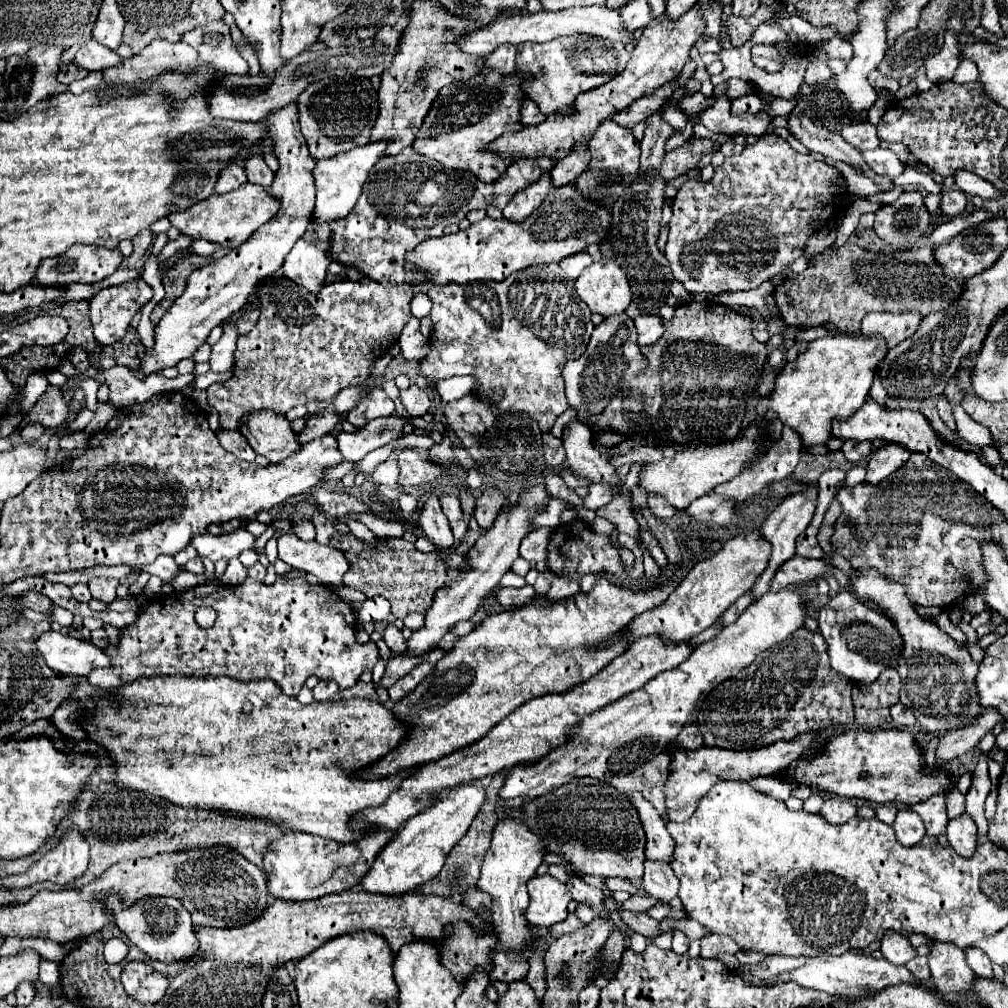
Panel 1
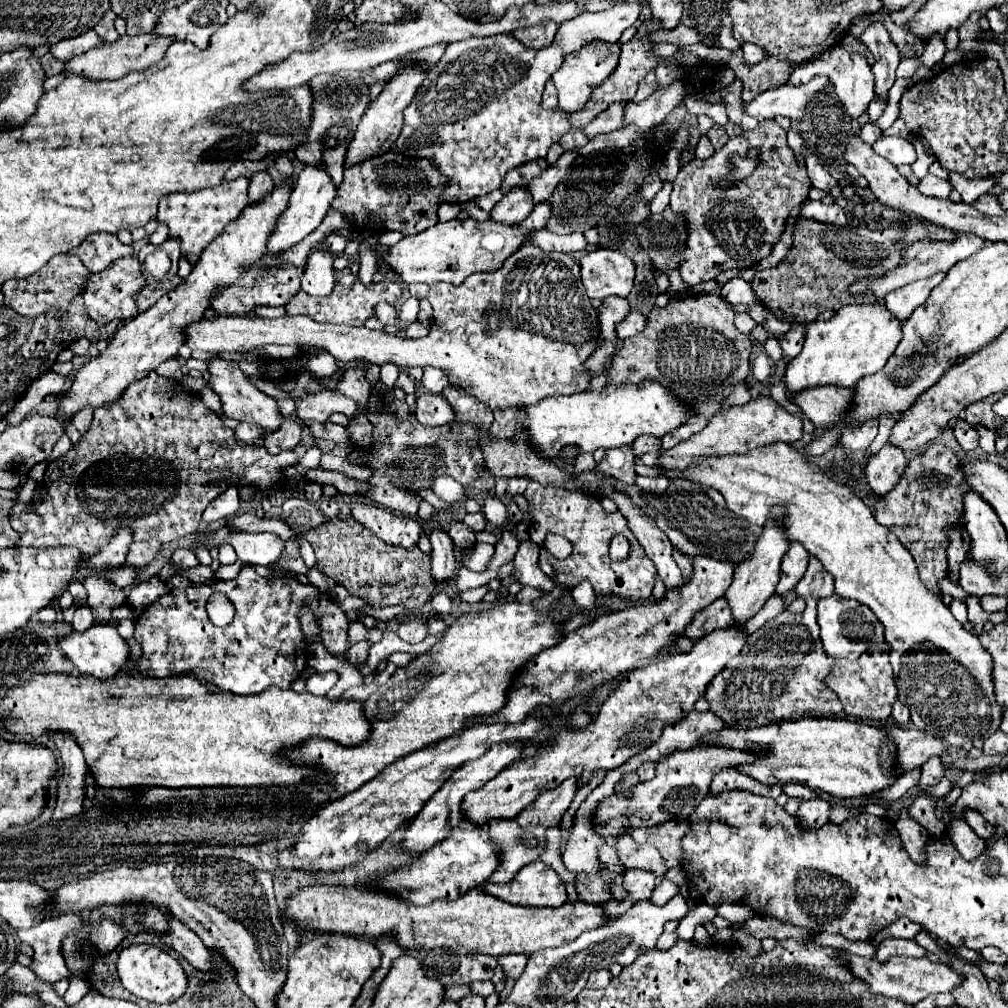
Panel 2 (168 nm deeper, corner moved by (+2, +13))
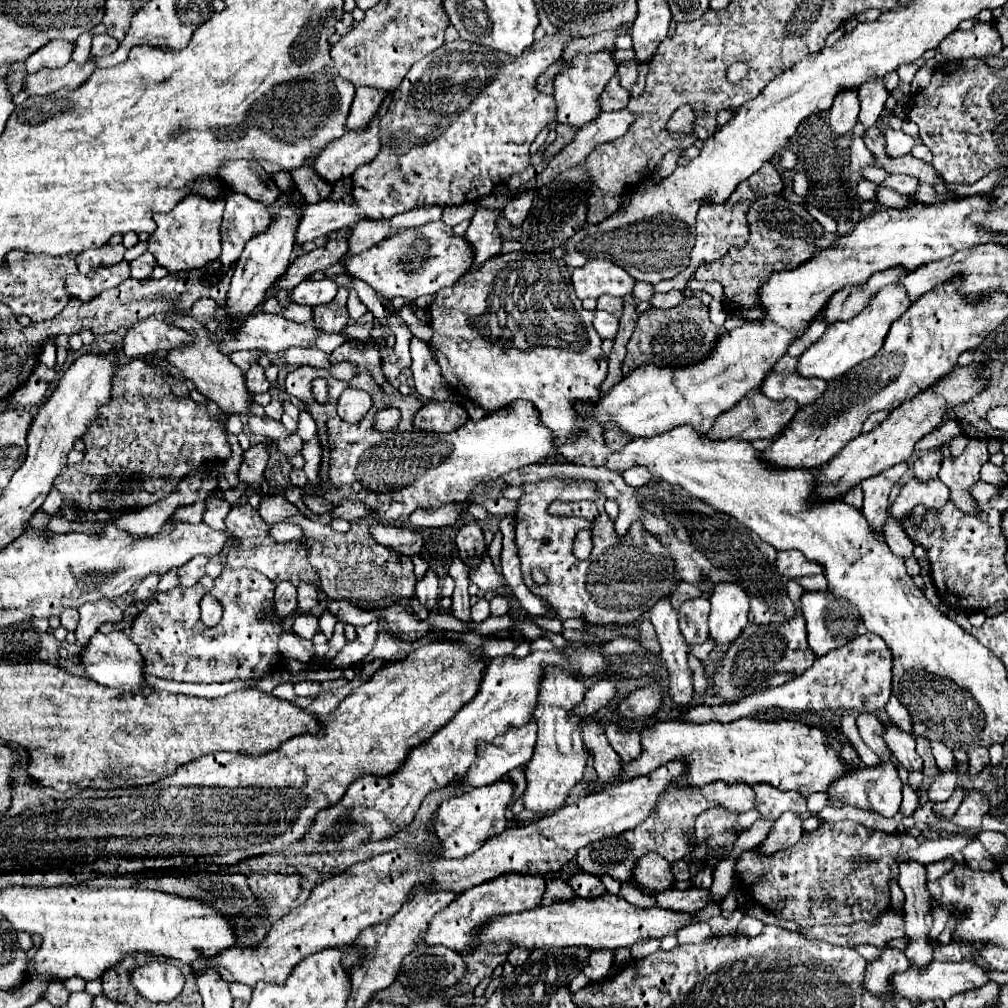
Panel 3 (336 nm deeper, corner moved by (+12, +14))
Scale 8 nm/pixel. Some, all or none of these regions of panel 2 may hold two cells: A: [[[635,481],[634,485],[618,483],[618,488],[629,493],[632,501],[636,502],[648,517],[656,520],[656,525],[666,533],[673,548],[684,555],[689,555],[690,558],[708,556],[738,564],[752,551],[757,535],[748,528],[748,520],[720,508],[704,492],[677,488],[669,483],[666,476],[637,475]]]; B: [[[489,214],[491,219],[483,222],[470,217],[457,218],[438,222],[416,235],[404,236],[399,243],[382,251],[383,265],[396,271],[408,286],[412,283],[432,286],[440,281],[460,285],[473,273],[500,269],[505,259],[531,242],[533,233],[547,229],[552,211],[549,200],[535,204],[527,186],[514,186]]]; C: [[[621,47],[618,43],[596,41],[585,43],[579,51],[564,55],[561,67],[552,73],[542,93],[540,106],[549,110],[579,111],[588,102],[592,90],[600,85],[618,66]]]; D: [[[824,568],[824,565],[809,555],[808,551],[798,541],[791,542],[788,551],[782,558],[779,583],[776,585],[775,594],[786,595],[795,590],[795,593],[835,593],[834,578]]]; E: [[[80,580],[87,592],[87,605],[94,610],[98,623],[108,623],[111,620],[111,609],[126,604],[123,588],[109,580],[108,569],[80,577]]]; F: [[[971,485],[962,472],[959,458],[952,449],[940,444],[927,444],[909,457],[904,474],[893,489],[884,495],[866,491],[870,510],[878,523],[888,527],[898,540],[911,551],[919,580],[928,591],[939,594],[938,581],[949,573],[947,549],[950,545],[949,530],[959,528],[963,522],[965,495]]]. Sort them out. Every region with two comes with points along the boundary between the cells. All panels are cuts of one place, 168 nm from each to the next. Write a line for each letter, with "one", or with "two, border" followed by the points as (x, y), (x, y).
A: two, border (670, 483), (664, 492), (644, 491), (634, 484)
B: two, border (535, 204), (529, 213), (515, 224), (507, 225), (504, 222), (491, 219)
C: two, border (550, 79), (556, 91), (558, 107)
D: two, border (810, 555), (807, 566), (795, 585), (795, 589)
E: one
F: one

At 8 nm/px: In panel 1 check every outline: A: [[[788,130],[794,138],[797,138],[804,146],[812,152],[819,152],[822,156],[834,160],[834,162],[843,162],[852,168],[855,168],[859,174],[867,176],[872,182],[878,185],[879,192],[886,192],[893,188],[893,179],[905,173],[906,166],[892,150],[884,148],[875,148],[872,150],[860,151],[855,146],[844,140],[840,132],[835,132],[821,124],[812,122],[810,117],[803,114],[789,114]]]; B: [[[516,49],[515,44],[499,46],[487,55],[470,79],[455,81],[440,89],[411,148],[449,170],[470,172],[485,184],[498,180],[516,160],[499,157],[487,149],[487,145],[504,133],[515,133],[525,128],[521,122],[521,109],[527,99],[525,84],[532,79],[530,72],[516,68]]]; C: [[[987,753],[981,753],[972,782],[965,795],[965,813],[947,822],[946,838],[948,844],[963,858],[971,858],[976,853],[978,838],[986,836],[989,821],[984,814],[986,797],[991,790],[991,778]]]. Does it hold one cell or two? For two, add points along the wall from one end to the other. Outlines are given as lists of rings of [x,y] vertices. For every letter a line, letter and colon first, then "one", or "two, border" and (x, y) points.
A: two, border (862, 151), (862, 157), (876, 173), (892, 179)
B: two, border (483, 62), (491, 67), (500, 68), (504, 72), (511, 72), (515, 66)
C: two, border (965, 812), (976, 827), (977, 838)

